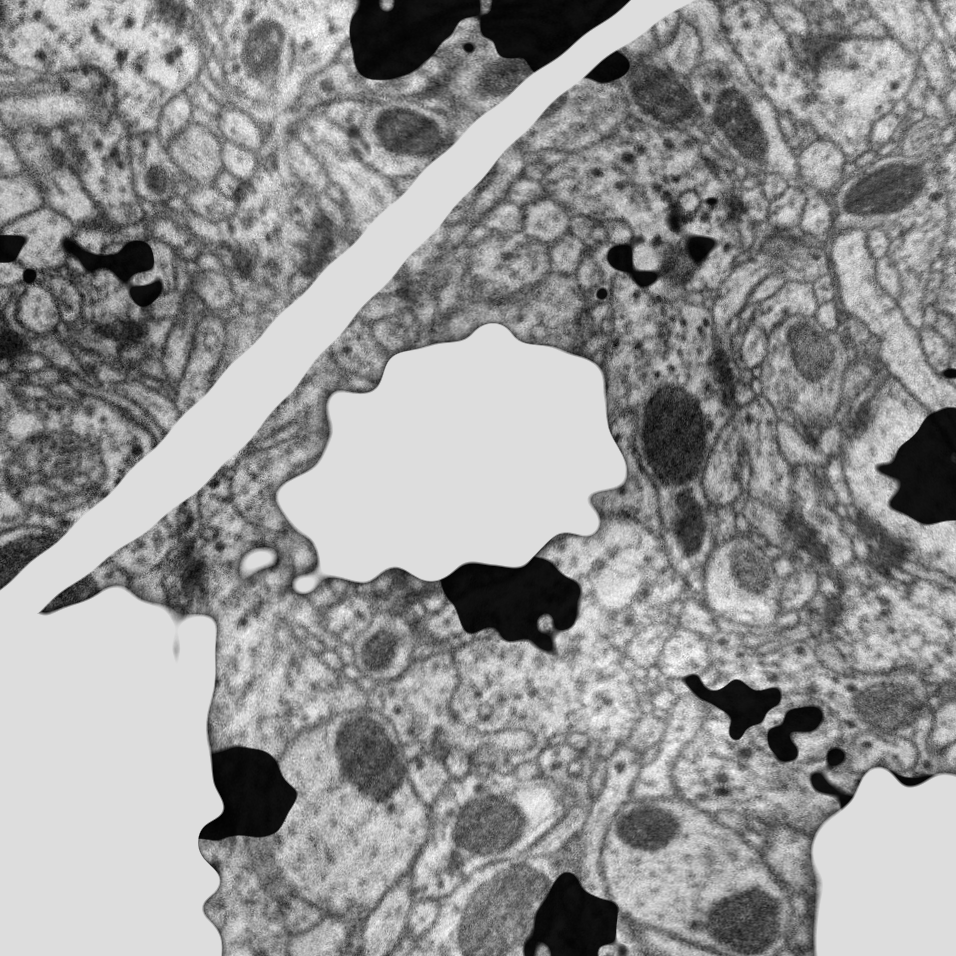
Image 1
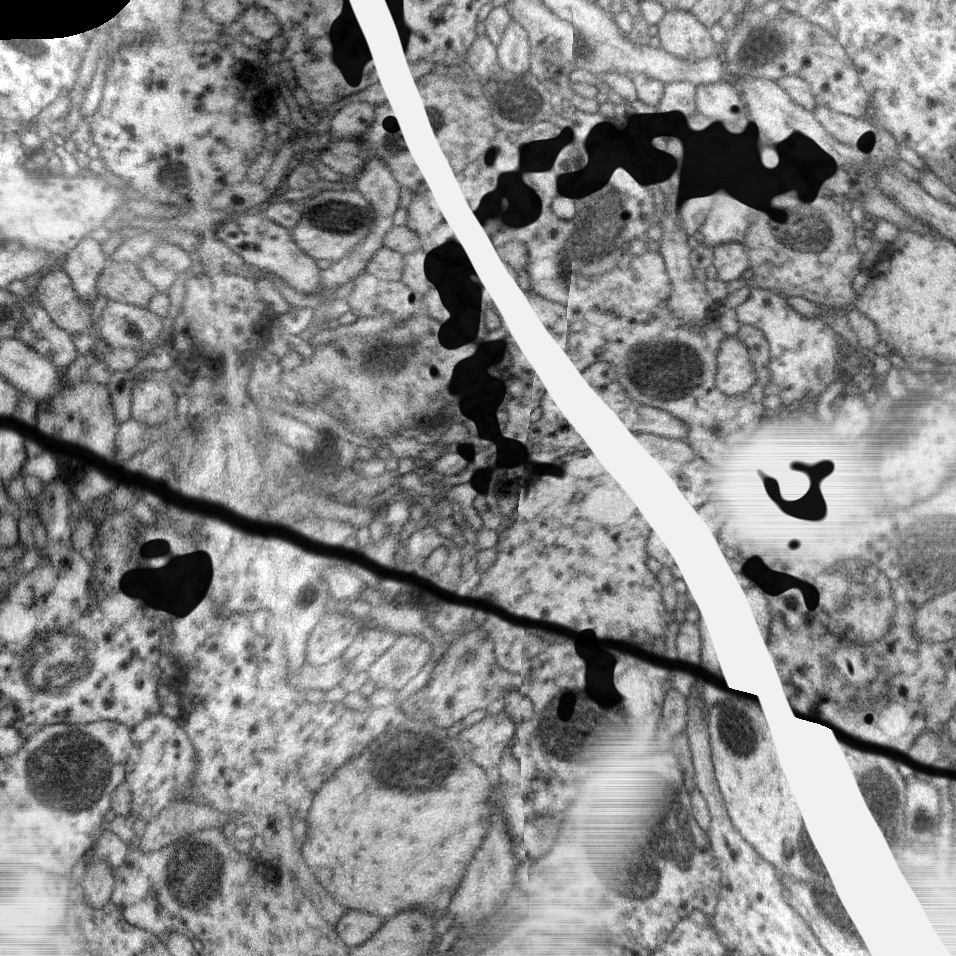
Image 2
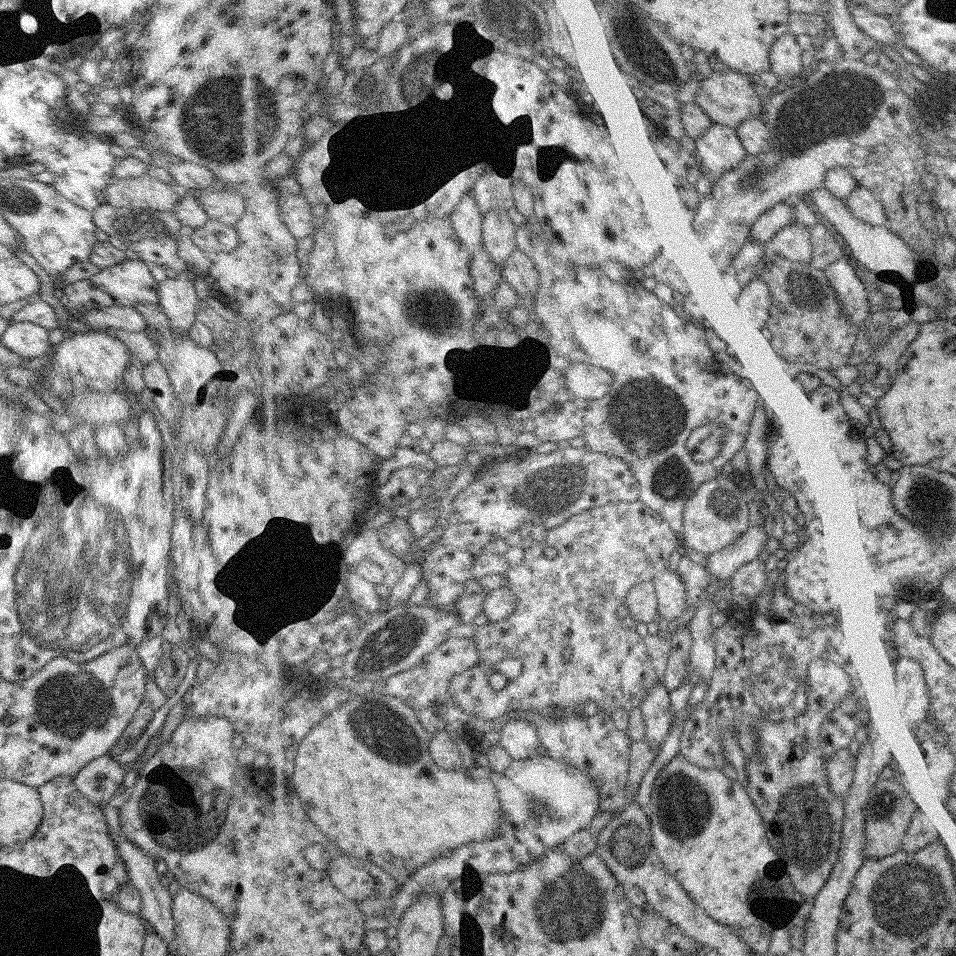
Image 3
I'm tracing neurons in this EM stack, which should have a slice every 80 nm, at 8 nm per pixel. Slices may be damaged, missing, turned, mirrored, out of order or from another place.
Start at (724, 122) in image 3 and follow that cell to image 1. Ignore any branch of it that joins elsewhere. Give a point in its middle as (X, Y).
(821, 161)

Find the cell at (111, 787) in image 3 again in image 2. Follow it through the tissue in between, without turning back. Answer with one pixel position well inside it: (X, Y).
(98, 882)

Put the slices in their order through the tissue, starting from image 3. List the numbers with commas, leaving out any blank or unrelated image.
3, 1, 2

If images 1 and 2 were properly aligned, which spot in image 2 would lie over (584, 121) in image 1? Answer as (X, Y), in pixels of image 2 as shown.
(459, 144)

